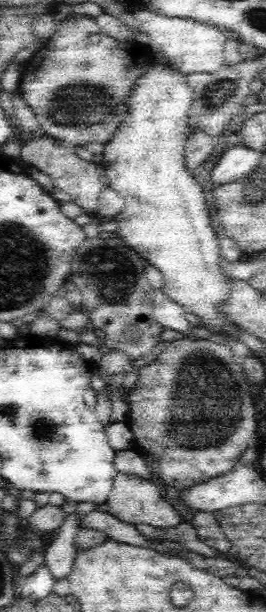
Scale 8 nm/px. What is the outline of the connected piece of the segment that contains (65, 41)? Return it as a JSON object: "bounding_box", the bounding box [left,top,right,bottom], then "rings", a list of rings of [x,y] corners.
{"bounding_box":[19,17,150,147],"rings":[[[69,17],[59,23],[56,33],[45,40],[42,48],[24,63],[19,93],[36,116],[40,126],[39,134],[73,147],[86,146],[90,142],[105,145],[126,118],[128,109],[124,106],[124,98],[134,86],[136,78],[145,71],[150,55],[148,46],[135,46],[102,33],[102,28],[92,17]]]}

